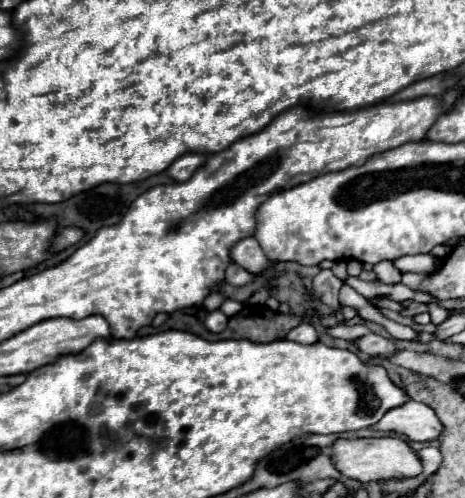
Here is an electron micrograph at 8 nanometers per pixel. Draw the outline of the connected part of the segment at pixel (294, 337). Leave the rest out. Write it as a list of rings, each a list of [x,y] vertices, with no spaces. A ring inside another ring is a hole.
[[[302,322],[296,328],[292,328],[286,334],[286,338],[292,340],[292,342],[300,342],[300,344],[312,344],[312,342],[318,340],[318,334],[316,334],[316,330],[314,330],[314,326],[310,322]]]

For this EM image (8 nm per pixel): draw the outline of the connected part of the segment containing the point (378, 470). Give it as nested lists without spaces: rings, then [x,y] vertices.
[[[338,438],[332,444],[332,460],[334,466],[348,478],[354,478],[358,482],[370,482],[370,480],[390,480],[390,478],[408,478],[416,476],[422,470],[422,464],[416,456],[416,452],[400,438],[354,438],[344,440]]]

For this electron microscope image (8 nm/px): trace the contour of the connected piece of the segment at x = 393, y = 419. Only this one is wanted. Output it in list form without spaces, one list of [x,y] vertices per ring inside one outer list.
[[[408,400],[406,404],[386,412],[374,428],[404,434],[414,442],[432,442],[444,432],[444,424],[438,420],[436,412],[430,406],[414,400]]]

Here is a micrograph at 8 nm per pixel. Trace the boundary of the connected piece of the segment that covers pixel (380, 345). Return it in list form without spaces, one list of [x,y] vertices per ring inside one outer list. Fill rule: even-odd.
[[[372,332],[358,338],[354,344],[358,350],[362,350],[370,356],[392,356],[396,352],[396,346],[390,340],[378,336],[378,334],[372,334]]]

